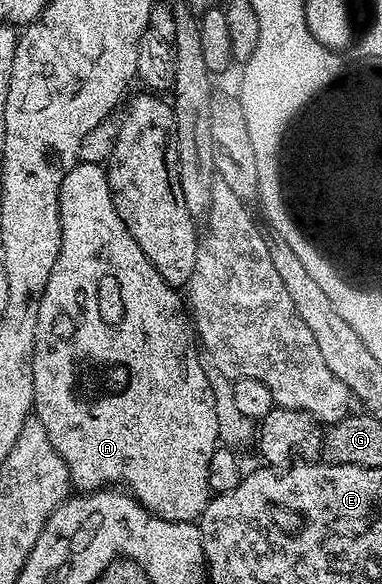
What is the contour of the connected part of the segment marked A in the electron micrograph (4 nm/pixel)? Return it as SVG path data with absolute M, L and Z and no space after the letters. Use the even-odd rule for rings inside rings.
M77 162L62 178L62 186L58 194L58 210L62 226L62 248L58 250L58 262L54 262L54 270L50 270L50 282L46 282L46 290L42 294L42 306L38 306L38 330L34 334L34 416L46 426L46 434L50 434L50 442L54 442L54 450L66 462L68 473L72 479L71 487L81 493L99 492L109 486L123 486L137 502L152 515L163 520L186 522L199 521L200 515L206 510L210 499L208 486L208 467L210 454L221 443L218 430L218 417L215 414L215 396L202 372L198 362L198 340L194 335L194 325L186 311L185 301L181 293L154 270L150 258L142 254L142 246L134 242L134 234L126 230L126 222L118 218L118 210L114 210L112 191L108 185L107 171L99 164Z

